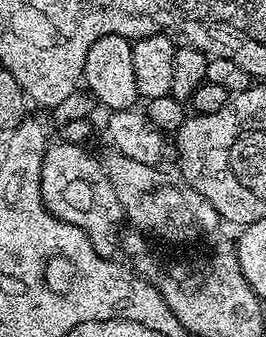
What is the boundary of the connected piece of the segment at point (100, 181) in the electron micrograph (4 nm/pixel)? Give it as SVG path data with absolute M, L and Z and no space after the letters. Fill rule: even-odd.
M63 142L49 143L42 158L42 178L40 193L44 207L53 217L86 234L100 256L115 257L122 235L120 222L125 219L122 206L114 194L101 161L87 152L87 147Z

